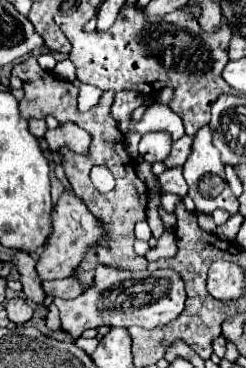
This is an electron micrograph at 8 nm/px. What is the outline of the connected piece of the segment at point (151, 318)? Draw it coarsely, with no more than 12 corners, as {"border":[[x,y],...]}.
{"border":[[98,266],[94,288],[54,298],[62,328],[164,326],[184,310],[172,268]]}

